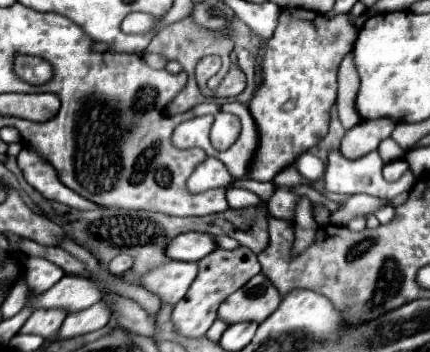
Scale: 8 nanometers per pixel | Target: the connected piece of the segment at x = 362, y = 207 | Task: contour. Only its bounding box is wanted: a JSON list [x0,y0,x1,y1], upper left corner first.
[331,195,391,227]

